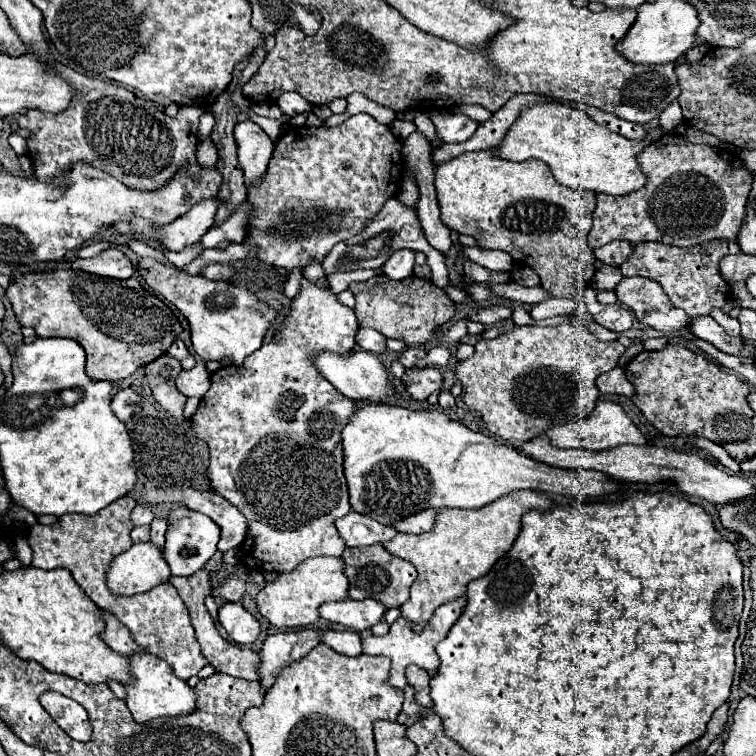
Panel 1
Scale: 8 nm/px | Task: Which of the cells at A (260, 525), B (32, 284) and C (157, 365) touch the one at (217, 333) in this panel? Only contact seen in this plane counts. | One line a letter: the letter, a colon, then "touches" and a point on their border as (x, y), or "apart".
A: touches (246, 356)
B: touches (151, 289)
C: apart

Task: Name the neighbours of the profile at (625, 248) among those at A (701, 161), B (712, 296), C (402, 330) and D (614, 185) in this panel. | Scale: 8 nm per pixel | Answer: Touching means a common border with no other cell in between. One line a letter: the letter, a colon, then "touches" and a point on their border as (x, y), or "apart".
A: touches (615, 239)
B: touches (627, 257)
C: apart
D: apart

